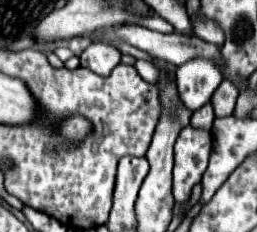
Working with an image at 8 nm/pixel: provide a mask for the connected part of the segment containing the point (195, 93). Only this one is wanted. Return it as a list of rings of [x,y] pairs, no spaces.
[[[190,60],[176,68],[176,84],[178,94],[184,106],[192,112],[200,110],[204,104],[210,102],[214,90],[222,82],[222,72],[214,62],[208,60]]]

